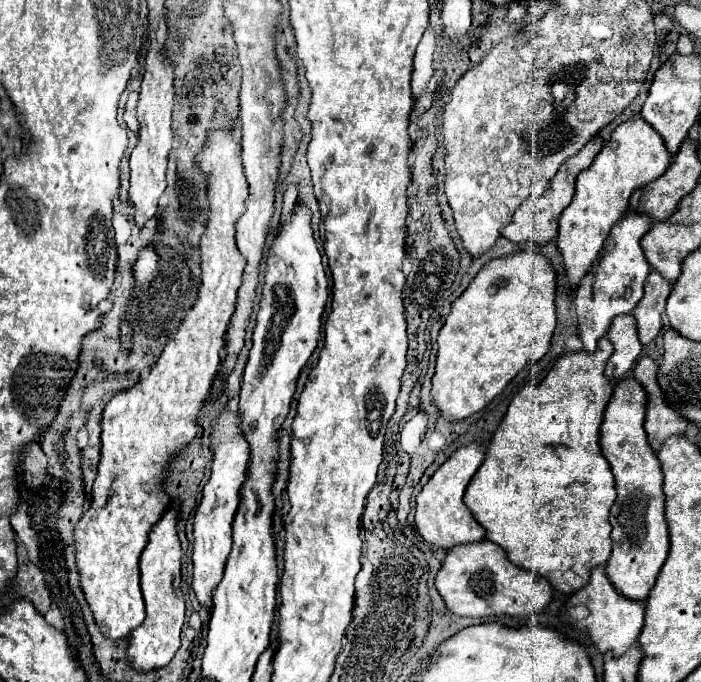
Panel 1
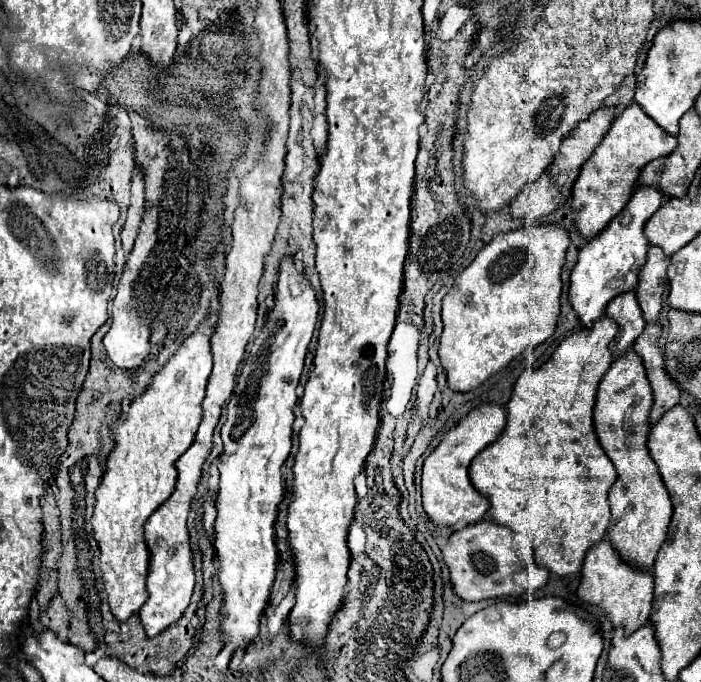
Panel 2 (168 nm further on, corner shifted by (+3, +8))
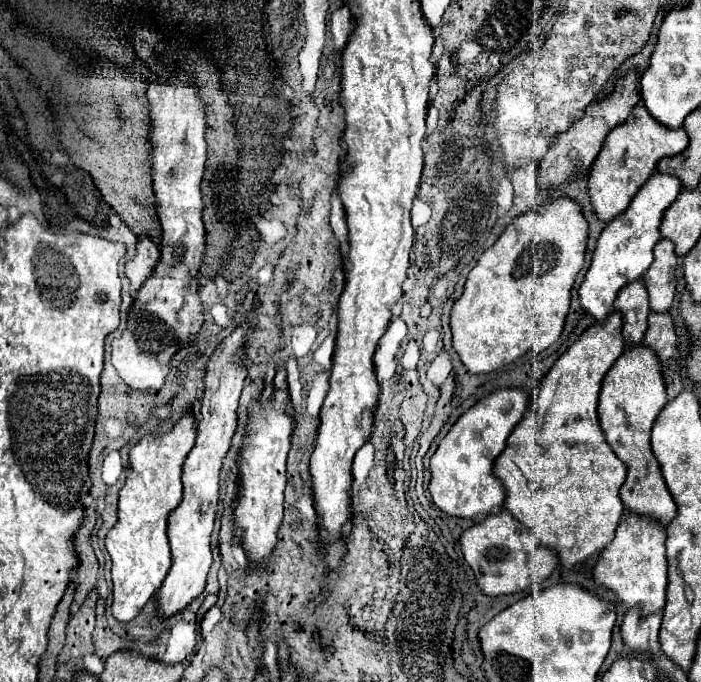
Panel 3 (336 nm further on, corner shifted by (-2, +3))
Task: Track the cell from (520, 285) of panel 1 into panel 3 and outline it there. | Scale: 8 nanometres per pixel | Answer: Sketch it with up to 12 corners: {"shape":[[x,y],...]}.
{"shape":[[553,199],[511,221],[449,315],[467,373],[559,339],[589,227]]}

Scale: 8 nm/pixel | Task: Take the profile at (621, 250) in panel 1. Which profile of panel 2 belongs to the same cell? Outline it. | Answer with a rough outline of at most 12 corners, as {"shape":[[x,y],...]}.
{"shape":[[658,188],[632,200],[570,274],[570,304],[586,328],[634,290],[646,262],[644,224]]}

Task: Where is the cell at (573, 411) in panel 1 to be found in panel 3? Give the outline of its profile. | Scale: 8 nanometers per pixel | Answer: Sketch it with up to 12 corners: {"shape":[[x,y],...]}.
{"shape":[[621,317],[537,385],[493,465],[565,569],[613,539],[625,465],[597,419]]}

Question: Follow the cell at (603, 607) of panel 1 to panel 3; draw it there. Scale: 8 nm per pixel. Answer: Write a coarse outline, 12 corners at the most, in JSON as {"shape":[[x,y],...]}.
{"shape":[[621,516],[593,569],[627,607],[665,607],[665,529]]}

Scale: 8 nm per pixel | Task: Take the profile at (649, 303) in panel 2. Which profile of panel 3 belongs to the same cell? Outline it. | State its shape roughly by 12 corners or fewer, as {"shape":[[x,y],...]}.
{"shape":[[667,239],[643,275],[653,313],[665,313],[675,297],[677,257]]}

